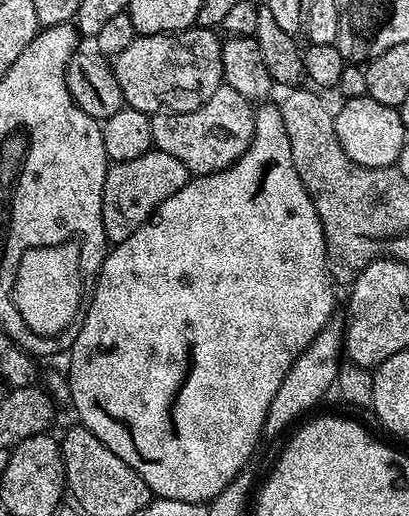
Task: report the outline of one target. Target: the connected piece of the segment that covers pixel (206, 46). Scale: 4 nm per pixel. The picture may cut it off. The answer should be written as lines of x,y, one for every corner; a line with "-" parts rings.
194,26
186,31
167,34
140,35
123,53
114,58
114,71
119,81
120,91
128,107
139,109
148,115
177,114
193,112
211,99
213,93
223,85
222,77
222,40
213,29

